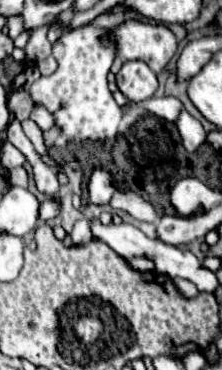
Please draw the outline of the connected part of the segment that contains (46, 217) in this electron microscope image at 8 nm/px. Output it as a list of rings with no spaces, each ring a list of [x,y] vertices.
[[[46,199],[40,203],[40,219],[42,221],[50,221],[54,217],[58,217],[60,209],[58,209],[58,203],[54,199]]]

